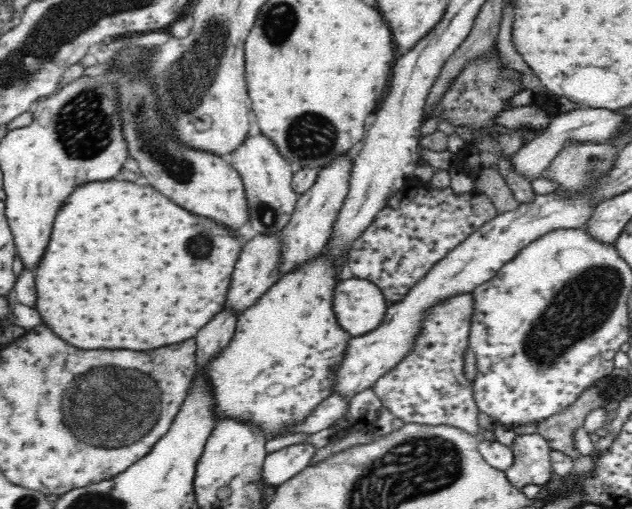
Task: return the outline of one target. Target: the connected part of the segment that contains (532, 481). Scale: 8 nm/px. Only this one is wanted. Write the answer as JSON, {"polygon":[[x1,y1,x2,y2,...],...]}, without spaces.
{"polygon":[[539,433,517,434,512,443,513,464,506,475,515,488,545,486,555,477,551,466,552,448]]}

